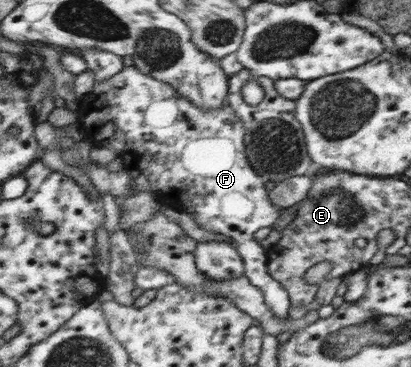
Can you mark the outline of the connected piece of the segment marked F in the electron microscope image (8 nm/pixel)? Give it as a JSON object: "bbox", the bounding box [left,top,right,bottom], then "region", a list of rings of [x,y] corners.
{"bbox":[74,65,292,318],"region":[[[132,65],[132,66],[130,66],[130,67],[127,67],[127,68],[124,68],[124,70],[122,70],[122,72],[120,72],[120,74],[118,74],[118,75],[116,75],[116,76],[114,76],[114,77],[112,77],[112,78],[110,78],[110,80],[105,80],[105,81],[104,81],[104,82],[98,82],[98,83],[95,83],[95,84],[94,84],[94,87],[93,87],[93,88],[92,88],[92,91],[91,91],[91,92],[89,92],[89,93],[87,93],[87,94],[85,94],[85,96],[84,96],[84,97],[81,97],[81,98],[80,98],[80,99],[79,99],[79,100],[78,100],[78,101],[76,101],[76,102],[74,102],[74,104],[75,104],[75,105],[76,105],[76,106],[77,106],[77,108],[78,108],[78,109],[79,109],[79,110],[80,110],[80,112],[81,112],[81,114],[82,114],[82,116],[81,116],[81,117],[80,117],[80,121],[79,121],[79,124],[80,124],[80,128],[82,128],[82,129],[83,129],[83,131],[84,131],[84,136],[85,136],[85,137],[84,137],[84,138],[85,138],[85,139],[86,139],[86,140],[88,140],[88,141],[90,141],[90,142],[91,142],[91,143],[92,143],[92,144],[93,144],[93,146],[94,146],[94,147],[95,147],[95,146],[106,146],[106,147],[108,147],[108,148],[112,148],[112,149],[113,149],[113,150],[114,150],[114,151],[115,151],[115,152],[116,152],[116,154],[118,154],[118,155],[117,155],[117,156],[120,156],[120,157],[122,157],[122,158],[123,158],[123,163],[124,163],[124,166],[125,166],[125,170],[126,170],[126,171],[128,171],[128,172],[129,172],[129,173],[130,173],[130,174],[131,174],[131,175],[132,175],[132,176],[133,176],[133,177],[134,177],[134,178],[135,178],[135,181],[136,181],[136,182],[137,182],[137,184],[135,184],[135,192],[133,192],[133,194],[127,194],[127,196],[116,196],[116,204],[117,204],[117,207],[118,207],[118,209],[119,209],[119,213],[120,213],[120,216],[121,216],[121,215],[122,215],[122,213],[123,213],[123,211],[124,211],[124,210],[123,210],[123,208],[122,208],[122,202],[124,202],[124,199],[125,199],[125,198],[126,198],[126,197],[128,197],[128,196],[132,196],[132,195],[138,195],[138,194],[141,194],[141,192],[142,192],[142,191],[143,191],[143,190],[146,190],[146,191],[149,191],[149,192],[150,192],[150,193],[152,193],[152,194],[154,194],[154,196],[155,196],[155,197],[156,197],[156,199],[157,199],[157,200],[159,200],[159,201],[160,201],[160,202],[161,202],[161,203],[162,203],[162,204],[169,204],[169,205],[170,205],[170,206],[174,206],[174,208],[177,208],[177,209],[178,209],[178,210],[180,210],[180,211],[182,211],[182,212],[186,212],[186,213],[188,213],[188,214],[189,214],[189,215],[190,215],[190,216],[191,216],[191,217],[192,217],[192,218],[194,218],[194,219],[195,219],[195,220],[196,220],[196,222],[197,222],[197,223],[198,223],[198,224],[199,224],[199,225],[200,225],[200,226],[201,226],[201,227],[204,227],[204,228],[205,228],[205,229],[208,229],[208,230],[209,230],[209,231],[214,231],[214,232],[215,232],[215,233],[222,233],[222,234],[224,234],[224,235],[226,235],[226,236],[227,236],[227,237],[230,237],[230,238],[232,238],[232,240],[233,240],[233,243],[235,243],[235,245],[236,245],[236,247],[237,247],[237,249],[238,249],[238,250],[239,250],[239,253],[240,253],[240,254],[241,254],[241,255],[242,255],[242,258],[243,258],[243,259],[244,259],[244,262],[245,262],[245,275],[246,275],[246,276],[247,276],[247,277],[248,277],[248,278],[249,278],[249,279],[250,279],[250,280],[251,280],[251,283],[252,283],[252,284],[253,284],[253,285],[256,285],[256,286],[257,286],[257,287],[258,287],[258,288],[259,288],[259,289],[260,289],[260,290],[262,290],[262,292],[264,292],[264,294],[265,294],[265,301],[266,301],[266,304],[267,304],[267,305],[268,305],[268,306],[269,306],[269,308],[271,308],[271,311],[272,311],[272,312],[274,312],[274,314],[275,314],[275,315],[276,315],[276,316],[277,316],[277,317],[278,317],[278,318],[289,318],[289,317],[290,317],[290,312],[291,312],[291,307],[292,307],[292,304],[291,304],[291,300],[290,300],[290,297],[289,297],[289,294],[288,294],[288,291],[287,291],[287,290],[286,290],[286,289],[285,289],[285,286],[284,286],[284,285],[283,285],[283,284],[282,284],[282,283],[281,283],[281,282],[280,282],[280,281],[279,281],[279,280],[276,280],[276,279],[275,279],[275,278],[272,278],[272,276],[270,276],[270,273],[269,273],[269,272],[268,272],[268,256],[265,256],[265,255],[264,255],[264,251],[265,251],[265,249],[264,249],[264,248],[262,248],[262,246],[260,246],[260,245],[259,245],[259,244],[258,244],[258,242],[257,242],[257,240],[256,240],[256,239],[255,239],[255,234],[256,234],[256,232],[258,232],[258,231],[259,231],[259,230],[260,230],[260,229],[263,229],[263,228],[266,228],[266,227],[272,227],[272,226],[274,226],[274,224],[276,224],[276,222],[278,222],[278,220],[280,220],[280,216],[282,216],[282,214],[284,214],[284,210],[286,210],[286,209],[282,209],[282,208],[280,208],[280,207],[276,207],[276,204],[274,204],[274,203],[273,203],[273,202],[272,202],[272,199],[271,199],[271,196],[270,196],[270,195],[269,195],[269,190],[268,190],[268,189],[266,189],[266,186],[264,186],[264,183],[265,183],[265,181],[264,181],[264,180],[263,180],[263,179],[262,179],[262,178],[261,178],[261,176],[260,176],[260,175],[259,175],[259,173],[258,173],[258,172],[256,172],[256,171],[255,171],[255,169],[254,169],[254,168],[252,168],[252,165],[251,165],[251,164],[250,164],[250,161],[249,161],[249,158],[248,158],[248,155],[247,155],[247,143],[246,143],[246,142],[247,142],[247,140],[246,140],[246,129],[245,129],[245,126],[244,126],[244,121],[243,121],[243,120],[242,120],[242,119],[241,119],[241,118],[240,118],[240,117],[239,117],[239,116],[238,116],[238,115],[237,115],[237,114],[236,114],[236,112],[234,112],[234,109],[233,109],[233,108],[232,108],[232,107],[230,107],[230,106],[229,106],[229,105],[228,105],[228,104],[226,104],[226,105],[225,105],[225,106],[223,106],[223,108],[215,108],[215,110],[211,110],[211,108],[209,108],[209,110],[206,110],[206,109],[205,109],[205,108],[200,108],[200,107],[199,107],[199,106],[196,106],[196,105],[195,105],[195,104],[194,104],[194,103],[193,103],[193,102],[192,102],[192,101],[191,101],[191,100],[188,100],[188,99],[187,99],[187,98],[184,98],[184,97],[183,97],[183,96],[182,96],[182,95],[181,95],[181,94],[180,94],[180,93],[179,93],[179,92],[178,92],[178,91],[177,91],[177,90],[176,90],[176,89],[175,89],[175,88],[174,88],[174,87],[173,87],[173,86],[172,86],[172,85],[171,85],[171,84],[168,84],[168,83],[167,83],[167,82],[164,82],[164,81],[162,81],[162,80],[156,80],[156,79],[152,79],[152,76],[148,76],[148,75],[146,75],[146,74],[142,74],[142,72],[140,72],[140,70],[138,70],[138,68],[135,68],[135,67],[134,67],[134,66],[133,66],[133,65]]]}

